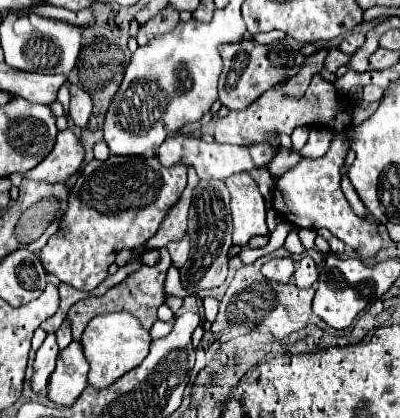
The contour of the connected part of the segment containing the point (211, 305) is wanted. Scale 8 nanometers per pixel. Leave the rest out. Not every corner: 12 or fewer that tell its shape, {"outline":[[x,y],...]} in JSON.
{"outline":[[202,299],[206,321],[213,322],[218,314],[219,301]]}

